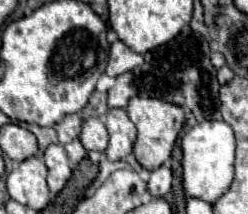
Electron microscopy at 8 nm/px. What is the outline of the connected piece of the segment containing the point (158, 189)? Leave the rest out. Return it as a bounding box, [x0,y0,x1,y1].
[148,166,172,198]

